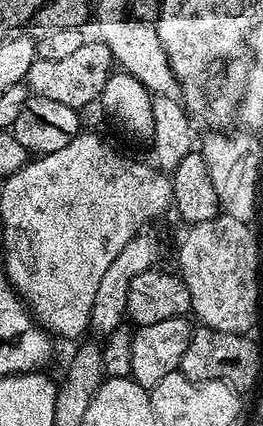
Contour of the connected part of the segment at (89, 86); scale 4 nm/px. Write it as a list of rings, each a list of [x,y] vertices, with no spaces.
[[[88,40],[62,60],[36,58],[35,62],[30,64],[30,72],[26,72],[23,83],[28,87],[29,95],[58,100],[58,104],[66,104],[66,108],[74,108],[80,112],[83,111],[83,106],[99,99],[100,93],[106,88],[106,80],[113,72],[112,53],[107,44],[99,40]]]

